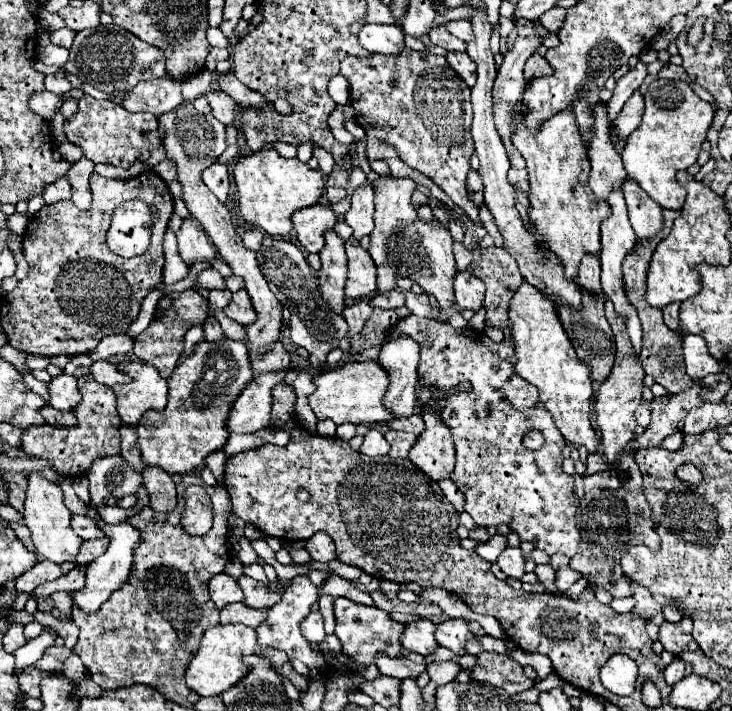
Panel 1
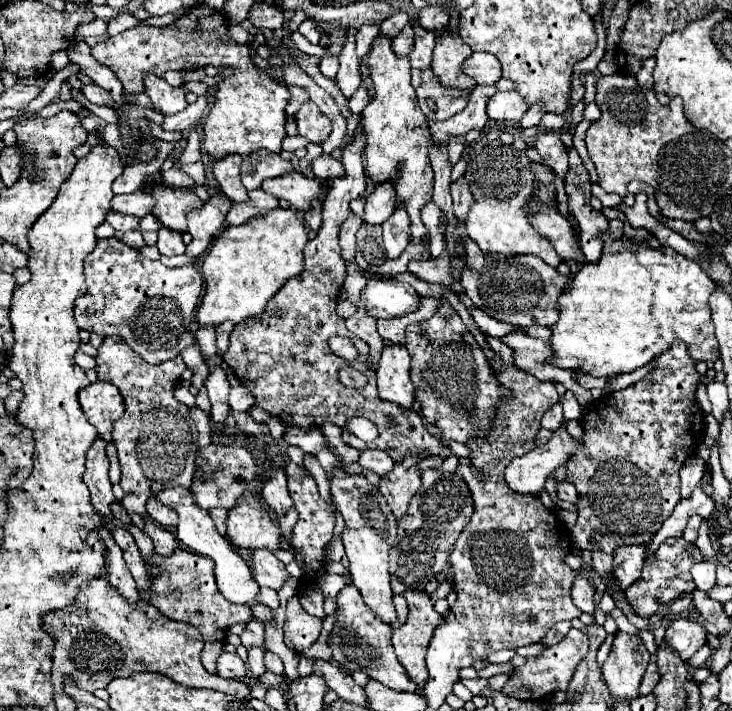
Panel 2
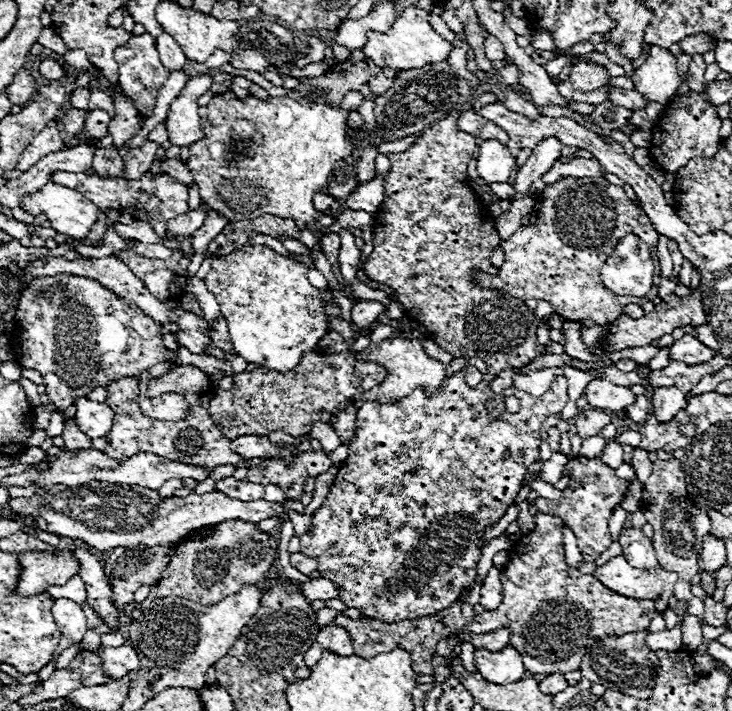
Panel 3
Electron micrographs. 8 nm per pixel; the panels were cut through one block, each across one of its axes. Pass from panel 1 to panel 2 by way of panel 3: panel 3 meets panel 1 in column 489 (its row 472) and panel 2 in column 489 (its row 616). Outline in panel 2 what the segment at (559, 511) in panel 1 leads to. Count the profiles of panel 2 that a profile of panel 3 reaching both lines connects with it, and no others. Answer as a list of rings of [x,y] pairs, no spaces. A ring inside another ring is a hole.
[[[440,298],[440,306],[432,318],[406,328],[406,350],[412,356],[412,382],[416,388],[416,400],[420,402],[420,414],[428,422],[436,424],[446,440],[468,442],[476,432],[484,432],[484,428],[488,428],[488,420],[492,420],[492,404],[496,404],[504,392],[500,392],[500,384],[492,380],[492,368],[482,348],[446,298]]]

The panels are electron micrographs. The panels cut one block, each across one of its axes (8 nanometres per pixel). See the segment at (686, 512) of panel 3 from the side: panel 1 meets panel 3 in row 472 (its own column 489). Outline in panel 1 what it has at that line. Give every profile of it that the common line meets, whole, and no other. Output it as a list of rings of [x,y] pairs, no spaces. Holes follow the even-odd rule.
[[[482,652],[476,656],[476,666],[470,668],[470,676],[478,682],[486,682],[496,688],[504,688],[508,694],[518,694],[532,688],[530,680],[522,666],[512,660],[508,654]]]

